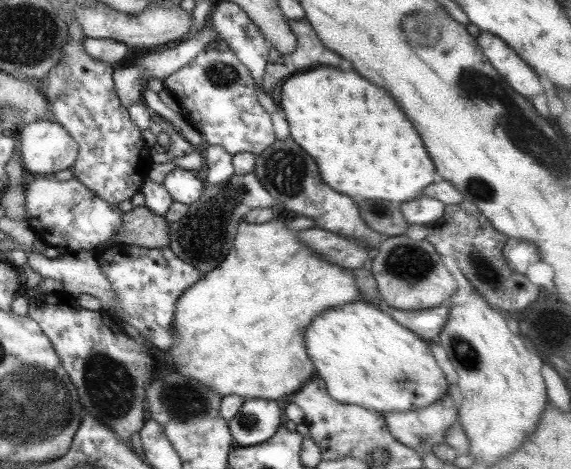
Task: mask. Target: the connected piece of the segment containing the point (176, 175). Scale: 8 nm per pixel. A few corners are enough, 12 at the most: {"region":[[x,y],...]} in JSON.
{"region":[[175,168],[161,183],[173,202],[189,206],[200,197],[202,181]]}

